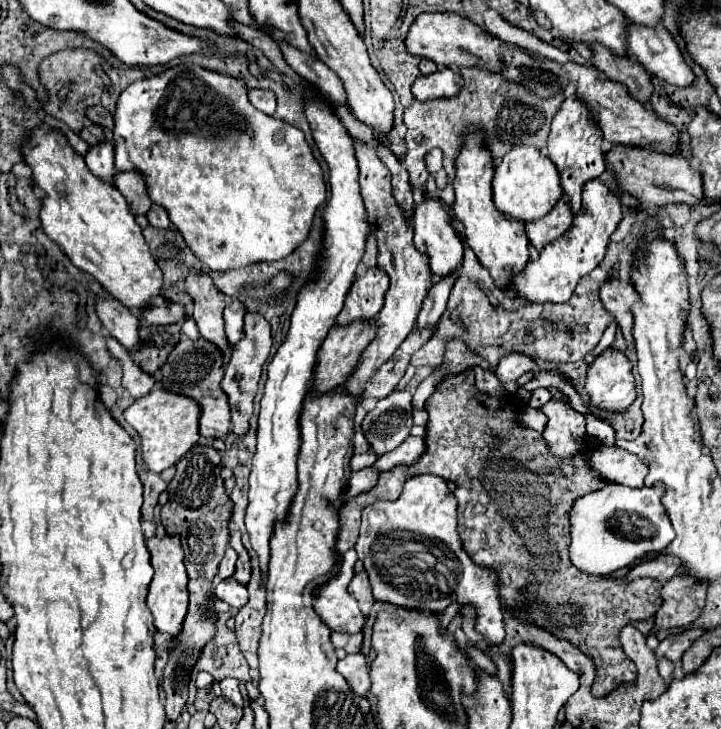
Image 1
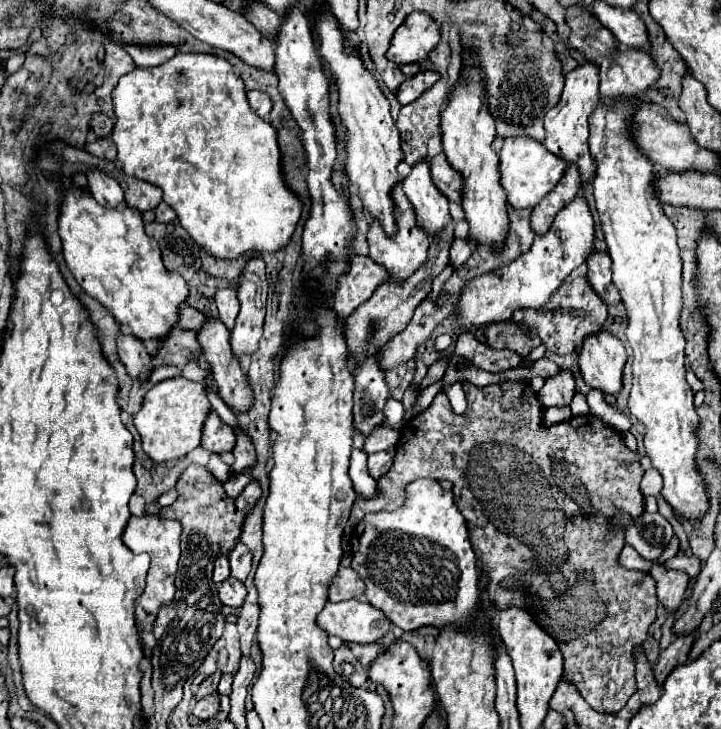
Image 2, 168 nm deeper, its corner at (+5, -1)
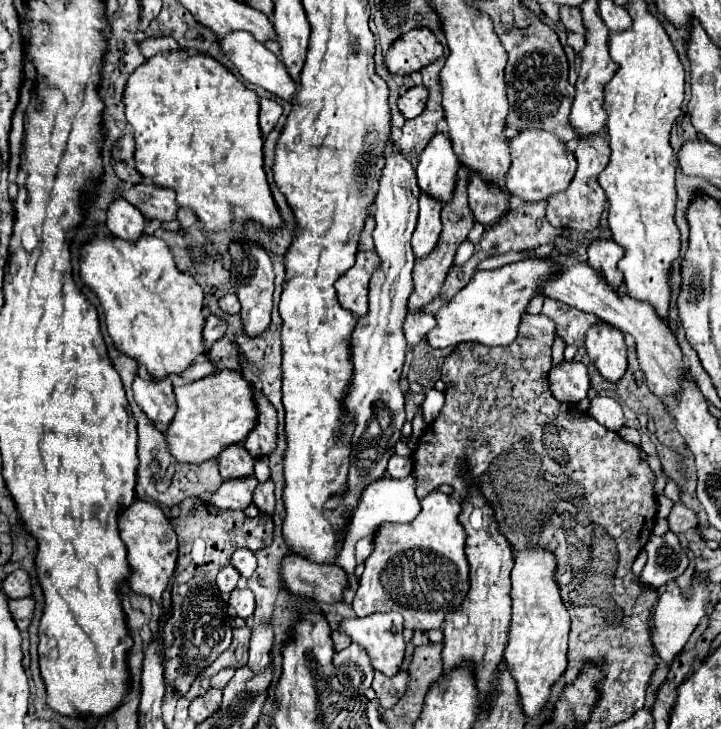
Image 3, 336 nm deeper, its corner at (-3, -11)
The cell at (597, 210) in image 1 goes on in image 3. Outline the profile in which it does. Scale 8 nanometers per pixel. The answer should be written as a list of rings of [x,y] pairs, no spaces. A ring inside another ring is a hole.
[[[523,260],[507,264],[497,270],[481,270],[473,280],[457,292],[457,296],[443,306],[437,314],[437,326],[427,334],[427,340],[435,348],[457,346],[463,342],[481,342],[487,346],[507,346],[515,340],[519,318],[527,312],[531,298],[539,296],[541,284],[553,280],[559,272],[559,264],[553,260]]]

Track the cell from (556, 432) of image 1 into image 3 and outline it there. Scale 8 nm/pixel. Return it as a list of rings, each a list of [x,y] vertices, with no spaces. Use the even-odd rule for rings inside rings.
[[[563,362],[549,372],[549,388],[557,402],[575,404],[589,392],[587,366],[581,362]]]

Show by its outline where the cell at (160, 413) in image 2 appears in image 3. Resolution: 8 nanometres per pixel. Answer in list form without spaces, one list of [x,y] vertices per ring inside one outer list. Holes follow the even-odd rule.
[[[225,370],[217,376],[205,376],[197,382],[175,386],[173,392],[177,398],[177,414],[163,436],[175,462],[201,464],[215,458],[221,448],[243,442],[257,418],[253,386],[237,370]]]

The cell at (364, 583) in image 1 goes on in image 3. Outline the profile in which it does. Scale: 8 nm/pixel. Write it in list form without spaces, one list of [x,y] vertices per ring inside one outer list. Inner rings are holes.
[[[287,554],[281,564],[281,576],[293,594],[315,598],[323,604],[337,604],[349,588],[349,576],[339,566],[319,566],[301,556]]]

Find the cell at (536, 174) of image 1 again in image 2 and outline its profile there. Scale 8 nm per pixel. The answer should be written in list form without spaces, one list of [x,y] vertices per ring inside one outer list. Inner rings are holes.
[[[505,138],[503,146],[499,150],[499,170],[501,170],[501,186],[507,192],[507,200],[513,208],[529,208],[533,206],[555,188],[555,184],[565,174],[565,162],[557,158],[555,154],[549,154],[541,142],[535,138]]]

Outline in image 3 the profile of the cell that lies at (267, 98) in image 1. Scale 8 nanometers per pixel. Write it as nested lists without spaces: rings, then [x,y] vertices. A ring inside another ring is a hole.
[[[261,98],[259,104],[261,104],[259,126],[261,126],[263,134],[269,134],[275,128],[279,116],[283,114],[283,108],[281,108],[281,104],[277,104],[275,100],[269,100],[269,98]]]

